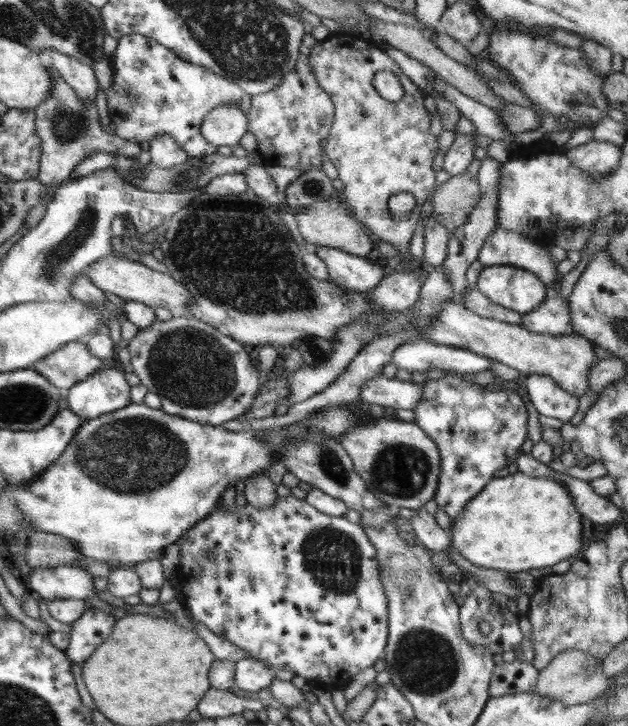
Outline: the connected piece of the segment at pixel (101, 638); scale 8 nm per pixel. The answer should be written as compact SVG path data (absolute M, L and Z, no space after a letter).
M88 607L86 612L71 624L70 645L64 651L67 659L78 665L84 664L110 636L115 622L114 613L106 614L102 610L90 610Z

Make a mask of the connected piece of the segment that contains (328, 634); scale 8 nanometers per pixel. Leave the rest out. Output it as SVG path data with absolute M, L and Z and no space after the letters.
M290 495L286 499L277 499L270 508L254 508L251 504L246 504L240 509L236 509L236 505L230 509L222 509L222 502L218 502L204 520L187 530L178 541L181 542L181 562L180 572L175 574L180 574L182 580L181 591L186 600L186 610L194 620L206 625L215 635L226 638L231 644L244 650L250 659L267 663L268 668L291 670L308 681L321 680L327 690L332 692L345 690L356 674L372 668L382 658L388 638L388 600L382 587L381 562L361 524L352 523L346 517L324 514L304 499Z

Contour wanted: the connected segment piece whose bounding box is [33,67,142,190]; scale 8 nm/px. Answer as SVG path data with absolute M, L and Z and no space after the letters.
M51 67L47 69L53 80L51 93L44 103L33 109L36 114L34 128L40 138L42 150L37 180L44 185L44 189L57 190L70 178L70 174L76 170L76 166L84 157L92 152L106 152L124 157L139 157L142 154L141 145L107 134L100 124L96 102L92 101L88 105L82 103L58 72Z

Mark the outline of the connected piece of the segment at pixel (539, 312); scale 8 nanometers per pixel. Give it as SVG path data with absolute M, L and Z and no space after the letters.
M559 295L546 297L532 312L523 314L519 324L530 332L551 335L574 335L568 302Z

